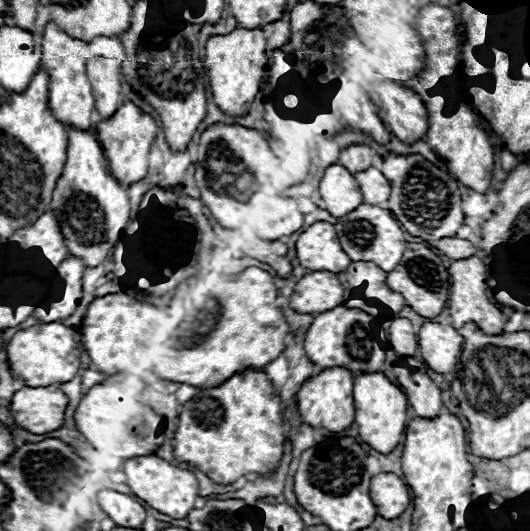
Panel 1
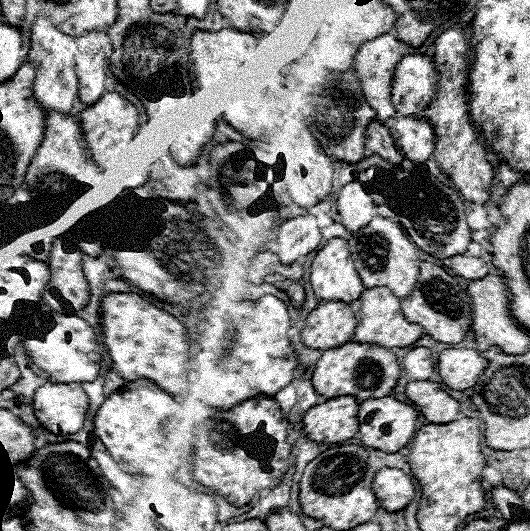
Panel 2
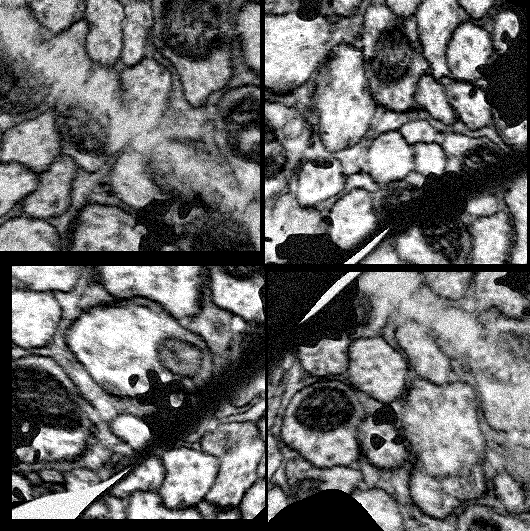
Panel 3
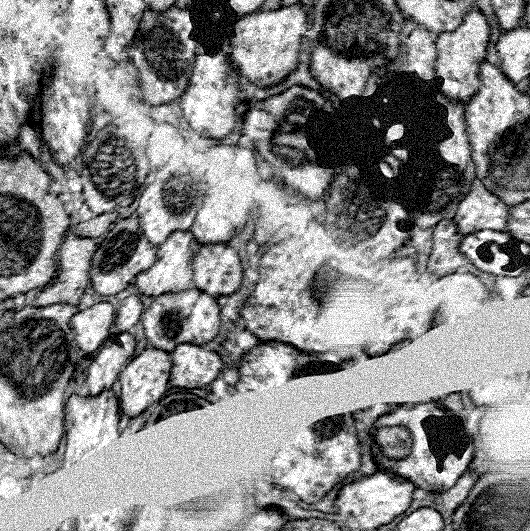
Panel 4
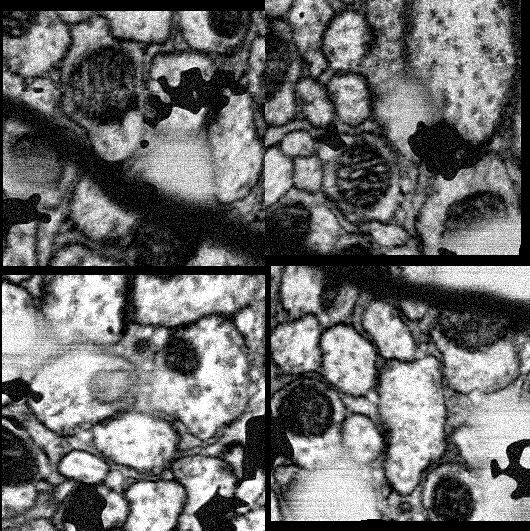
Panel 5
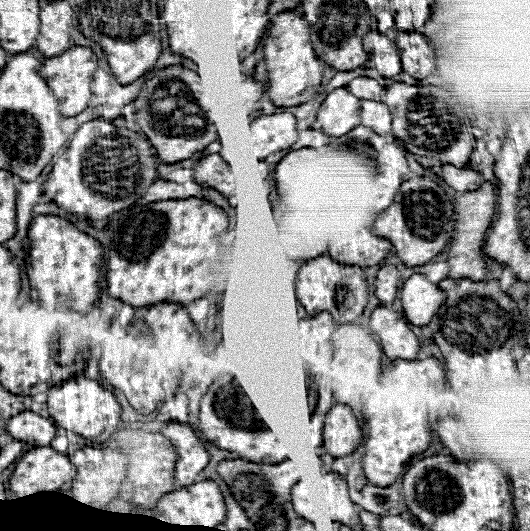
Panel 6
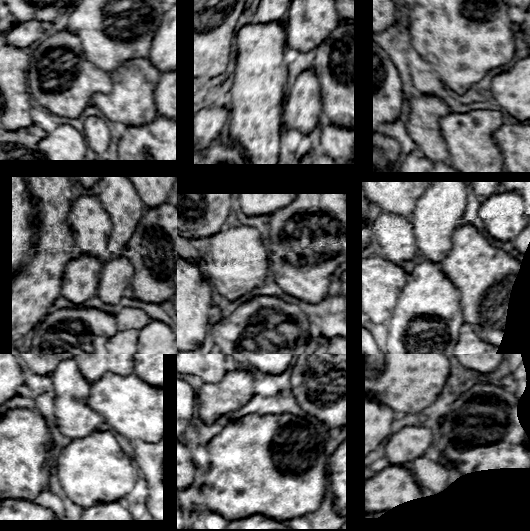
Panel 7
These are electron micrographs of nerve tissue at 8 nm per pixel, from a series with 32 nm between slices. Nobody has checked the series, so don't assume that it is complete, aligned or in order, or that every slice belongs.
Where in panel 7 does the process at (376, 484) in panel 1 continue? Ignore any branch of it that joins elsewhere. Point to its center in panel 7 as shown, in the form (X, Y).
(304, 103)

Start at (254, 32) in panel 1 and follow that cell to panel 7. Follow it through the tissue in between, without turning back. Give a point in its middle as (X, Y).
(237, 264)

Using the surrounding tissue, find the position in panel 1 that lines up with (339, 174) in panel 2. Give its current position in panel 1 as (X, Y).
(316, 151)

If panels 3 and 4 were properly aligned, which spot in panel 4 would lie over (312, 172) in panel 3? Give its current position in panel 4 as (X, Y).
(241, 158)

